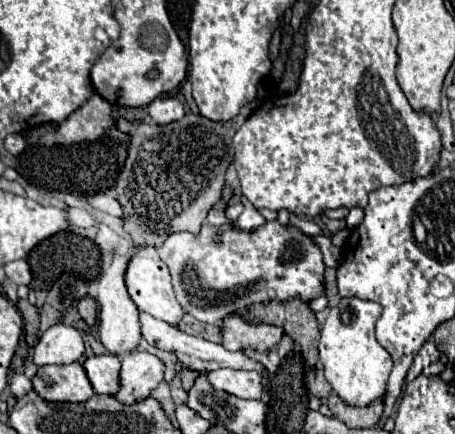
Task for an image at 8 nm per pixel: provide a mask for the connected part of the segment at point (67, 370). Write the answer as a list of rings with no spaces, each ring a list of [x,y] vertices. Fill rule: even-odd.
[[[79,362],[67,366],[41,366],[31,382],[33,390],[47,402],[87,402],[95,394]],[[47,380],[55,384],[47,388]]]

